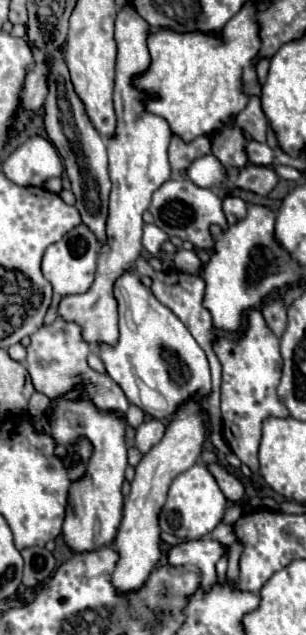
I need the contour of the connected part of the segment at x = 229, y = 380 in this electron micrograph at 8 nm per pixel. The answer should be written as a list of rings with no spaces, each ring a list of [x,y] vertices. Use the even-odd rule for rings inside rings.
[[[259,308],[249,312],[247,330],[239,340],[219,338],[213,344],[213,350],[223,366],[221,382],[221,416],[223,416],[223,436],[229,442],[233,454],[251,468],[253,474],[259,474],[257,446],[261,424],[269,416],[285,418],[289,410],[277,398],[277,386],[281,380],[283,358],[279,354],[279,338],[267,328]],[[227,428],[227,430],[225,430]]]

